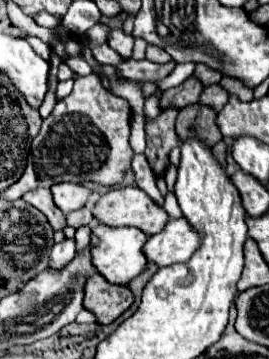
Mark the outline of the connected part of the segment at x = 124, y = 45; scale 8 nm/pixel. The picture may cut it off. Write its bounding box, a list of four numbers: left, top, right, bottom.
[102,16,134,60]

